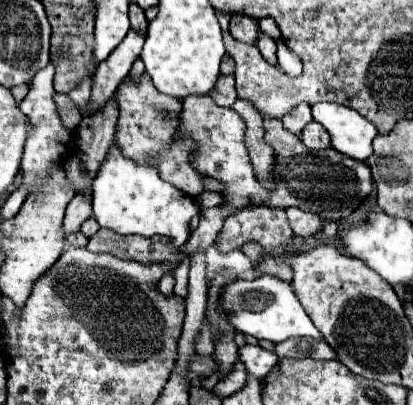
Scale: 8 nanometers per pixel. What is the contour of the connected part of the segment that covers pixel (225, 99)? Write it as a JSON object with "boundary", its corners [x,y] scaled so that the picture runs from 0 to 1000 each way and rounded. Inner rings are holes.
{"boundary":[[[535,188],[535,193],[525,193],[525,212],[501,237],[511,237],[525,262],[564,262],[569,247],[574,247],[569,193],[564,188]]]}

